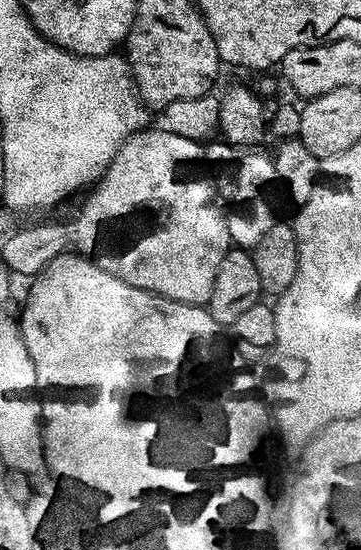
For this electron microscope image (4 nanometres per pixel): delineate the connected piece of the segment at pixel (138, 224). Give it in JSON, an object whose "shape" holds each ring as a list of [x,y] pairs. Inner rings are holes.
{"shape":[[[144,129],[132,135],[117,152],[102,179],[94,186],[93,192],[95,191],[95,193],[75,217],[79,230],[77,233],[78,250],[94,259],[95,264],[101,269],[121,277],[121,281],[125,281],[129,285],[137,285],[137,289],[145,289],[149,293],[157,293],[161,297],[169,297],[173,301],[187,303],[190,307],[210,304],[213,285],[217,281],[217,273],[221,269],[221,261],[225,261],[227,252],[232,250],[233,244],[229,237],[228,212],[225,207],[223,211],[222,205],[219,204],[221,199],[217,194],[217,184],[205,170],[204,159],[204,148],[200,144],[189,141],[189,137],[177,137],[177,133],[165,133],[158,129]]]}

